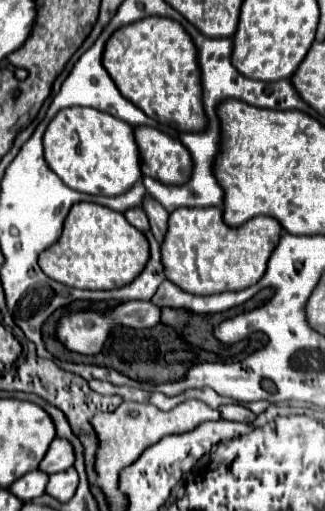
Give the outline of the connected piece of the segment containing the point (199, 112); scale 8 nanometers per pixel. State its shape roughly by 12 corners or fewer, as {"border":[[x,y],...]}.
{"border":[[181,23],[117,29],[103,65],[157,123],[199,133],[197,47]]}

